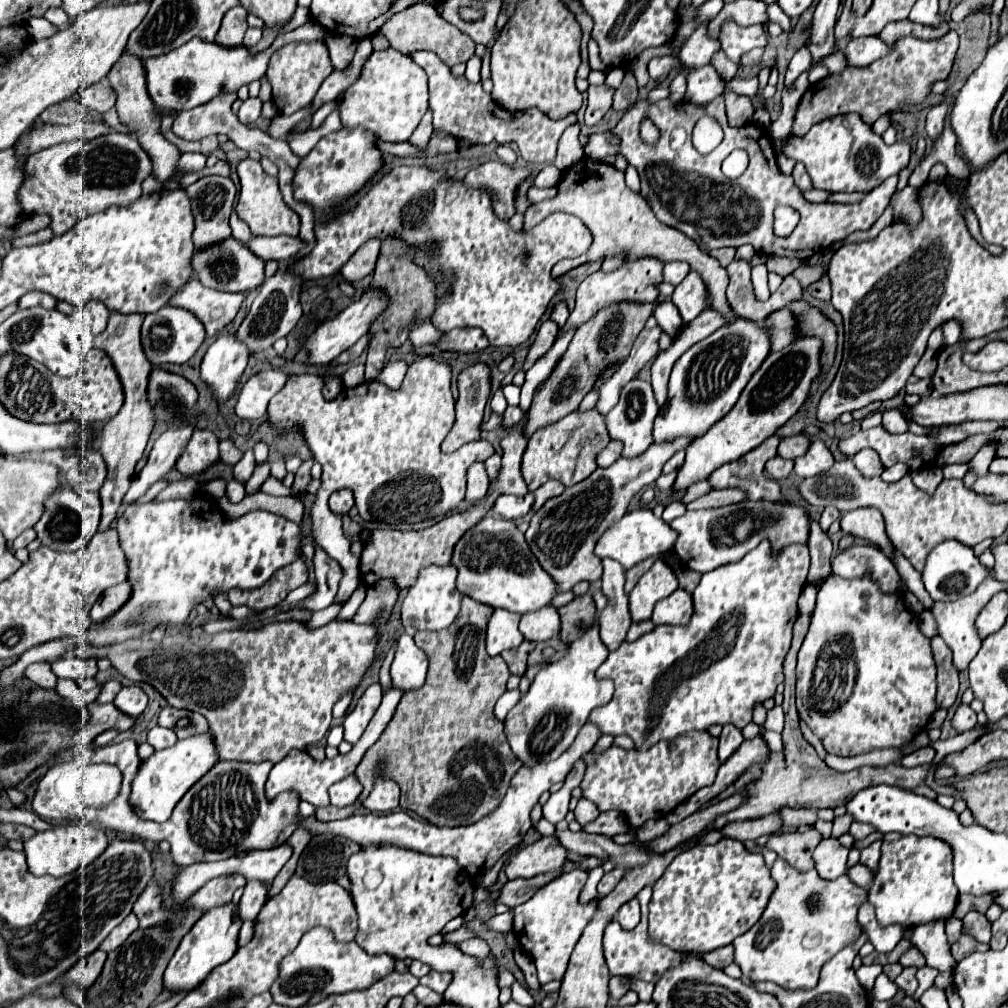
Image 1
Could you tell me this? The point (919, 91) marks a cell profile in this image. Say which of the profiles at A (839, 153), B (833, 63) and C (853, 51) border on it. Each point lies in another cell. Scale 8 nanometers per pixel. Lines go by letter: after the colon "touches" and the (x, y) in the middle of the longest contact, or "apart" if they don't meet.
A: touches (833, 116)
B: touches (838, 72)
C: touches (874, 60)

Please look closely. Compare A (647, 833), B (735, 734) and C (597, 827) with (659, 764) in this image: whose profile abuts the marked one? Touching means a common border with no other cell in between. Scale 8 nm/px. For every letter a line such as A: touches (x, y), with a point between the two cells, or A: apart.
A: touches (649, 819)
B: touches (716, 752)
C: touches (619, 812)

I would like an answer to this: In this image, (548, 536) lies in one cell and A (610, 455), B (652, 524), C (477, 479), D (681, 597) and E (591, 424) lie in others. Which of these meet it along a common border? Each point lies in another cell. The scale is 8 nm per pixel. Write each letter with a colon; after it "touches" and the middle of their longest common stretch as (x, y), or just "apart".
A: touches (609, 465)
B: touches (604, 532)
C: apart
D: apart
E: touches (582, 480)

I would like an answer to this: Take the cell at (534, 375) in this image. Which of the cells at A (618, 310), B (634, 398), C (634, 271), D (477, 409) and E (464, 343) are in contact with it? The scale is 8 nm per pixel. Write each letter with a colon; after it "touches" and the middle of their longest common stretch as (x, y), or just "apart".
A: touches (561, 356)
B: apart
C: touches (568, 330)
D: apart
E: apart

